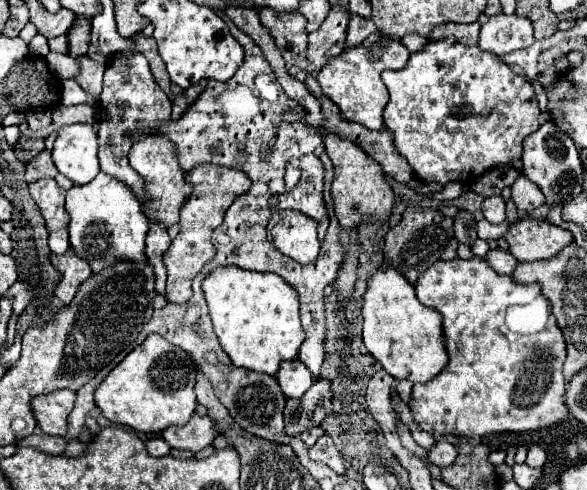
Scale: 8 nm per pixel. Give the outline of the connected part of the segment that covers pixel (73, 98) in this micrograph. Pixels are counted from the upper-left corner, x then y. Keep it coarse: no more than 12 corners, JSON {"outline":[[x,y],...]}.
{"outline":[[64,79],[60,102],[65,106],[87,103],[98,99],[86,93],[76,81]]}

